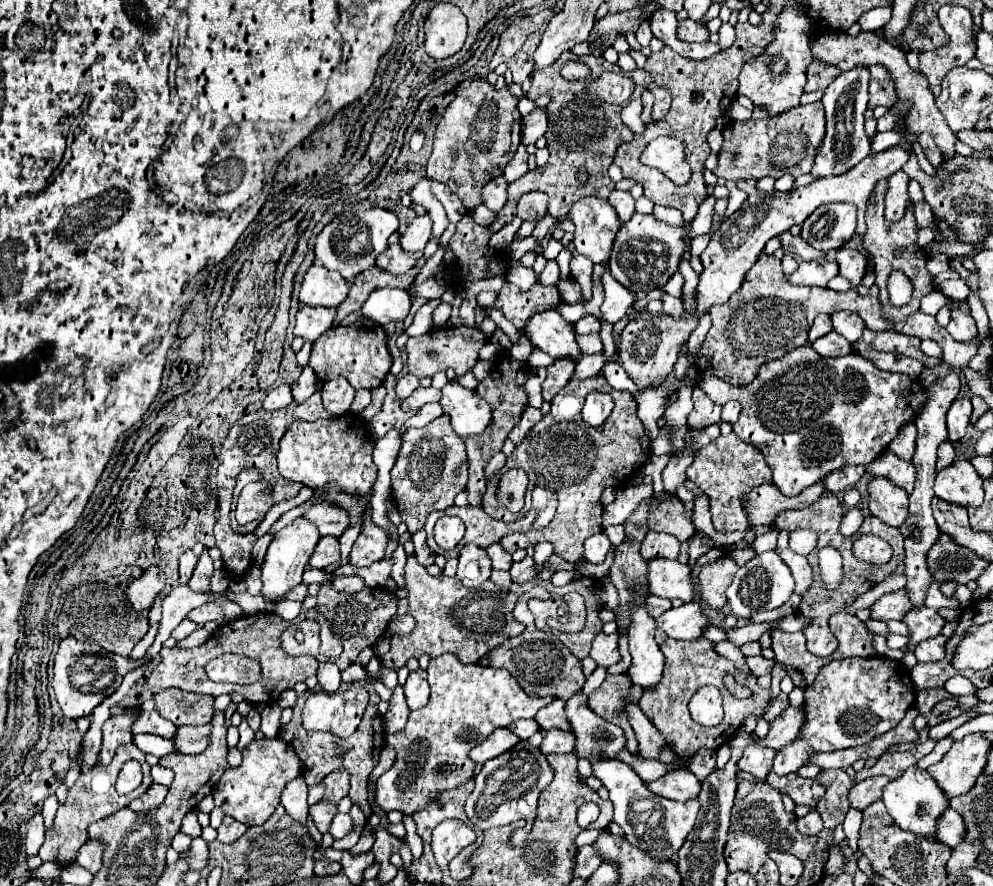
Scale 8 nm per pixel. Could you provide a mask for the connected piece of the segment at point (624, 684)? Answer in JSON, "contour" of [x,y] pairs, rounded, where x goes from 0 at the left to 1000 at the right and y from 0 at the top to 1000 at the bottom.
{"contour":[[[630,760],[626,762],[612,762],[608,770],[594,787],[592,787],[592,798],[606,812],[626,821],[626,825],[630,827],[630,845],[640,850],[640,832],[638,825],[630,812],[630,802],[628,802],[628,789],[634,791],[645,791],[647,787],[647,778],[642,778],[640,773],[634,773],[634,766],[630,764]]]}

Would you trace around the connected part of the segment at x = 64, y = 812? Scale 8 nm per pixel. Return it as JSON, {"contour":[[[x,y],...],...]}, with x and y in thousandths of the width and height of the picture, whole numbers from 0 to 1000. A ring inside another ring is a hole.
{"contour":[[[121,841],[117,845],[117,852],[115,852],[115,857],[113,857],[111,863],[97,861],[95,866],[87,868],[81,875],[81,879],[70,888],[66,904],[58,911],[58,918],[54,922],[54,931],[50,936],[46,936],[46,947],[44,947],[44,951],[40,956],[40,963],[38,963],[40,970],[42,972],[54,972],[60,979],[73,976],[75,970],[77,970],[79,958],[89,949],[89,940],[87,940],[89,931],[95,929],[95,927],[99,927],[99,924],[105,924],[105,922],[109,922],[109,920],[113,920],[117,915],[121,915],[123,911],[127,911],[133,902],[141,900],[149,891],[151,884],[153,884],[153,879],[151,879],[151,866],[145,859],[145,850],[137,841]],[[127,857],[141,859],[145,879],[143,879],[143,886],[137,893],[133,893],[129,897],[119,897],[117,891],[115,891],[115,881],[117,881],[117,875],[119,875],[119,870],[121,870],[121,866],[123,866],[123,861]]]}

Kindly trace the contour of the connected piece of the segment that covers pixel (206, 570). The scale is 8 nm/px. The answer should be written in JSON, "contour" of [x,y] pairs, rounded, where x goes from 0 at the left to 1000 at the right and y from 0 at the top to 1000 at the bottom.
{"contour":[[[209,617],[203,622],[199,635],[197,635],[197,642],[189,656],[189,660],[195,665],[195,667],[209,667],[209,658],[211,658],[211,651],[216,647],[216,638],[213,638],[213,629],[209,626]]]}

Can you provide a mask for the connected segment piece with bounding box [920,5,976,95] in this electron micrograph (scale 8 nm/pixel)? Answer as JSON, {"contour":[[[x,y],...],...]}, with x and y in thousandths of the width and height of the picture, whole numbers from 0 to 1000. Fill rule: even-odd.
{"contour":[[[951,6],[951,8],[945,12],[945,24],[947,24],[949,33],[953,35],[953,40],[957,42],[957,46],[955,46],[953,51],[945,53],[945,55],[926,60],[926,80],[935,87],[939,107],[945,107],[945,105],[947,105],[947,94],[949,94],[951,85],[953,85],[959,76],[971,73],[971,69],[977,69],[977,67],[983,62],[981,24],[979,24],[979,17],[977,17],[971,8],[965,8],[965,6]]]}

